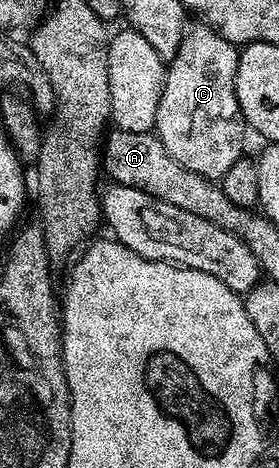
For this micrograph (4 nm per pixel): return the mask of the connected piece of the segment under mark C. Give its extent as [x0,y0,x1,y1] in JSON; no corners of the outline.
[155,27,247,182]

